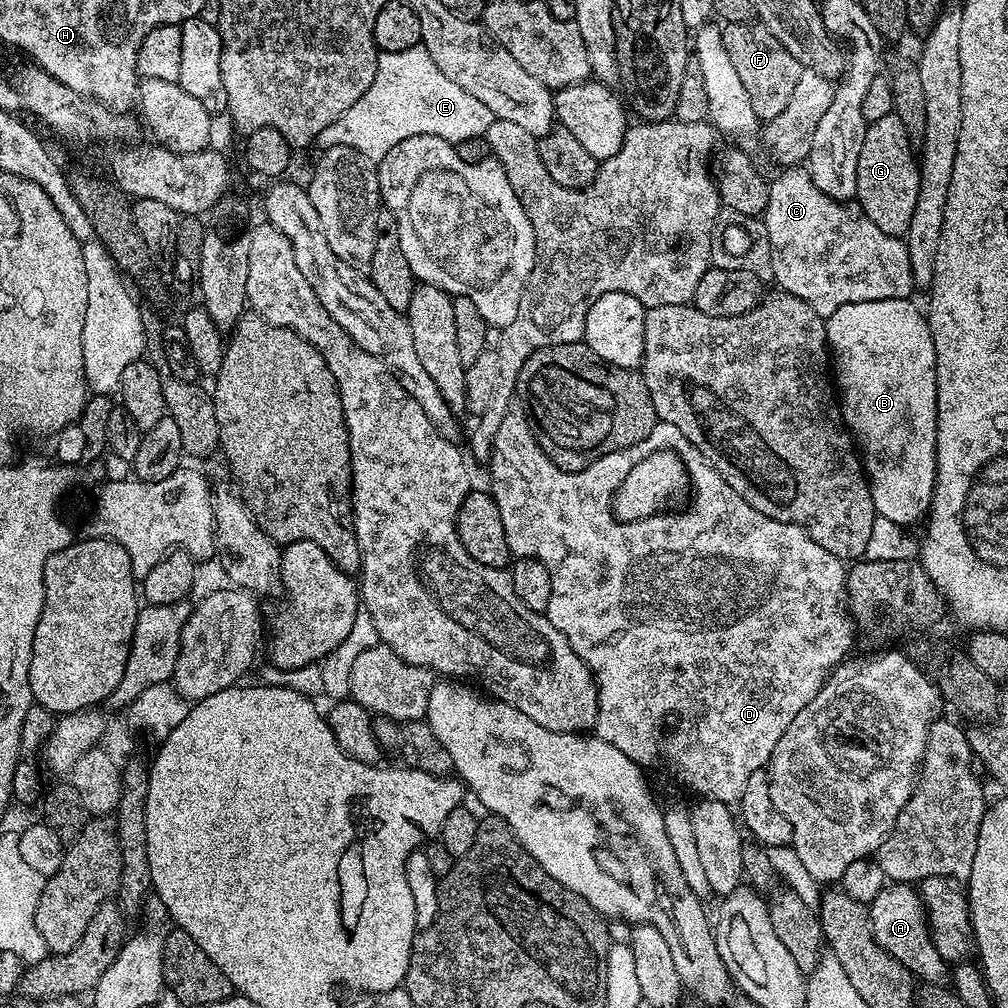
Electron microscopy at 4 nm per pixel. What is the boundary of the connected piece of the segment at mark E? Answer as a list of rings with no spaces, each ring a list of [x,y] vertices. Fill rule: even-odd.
[[[420,46],[410,51],[379,53],[374,81],[371,82],[370,89],[366,90],[349,110],[346,110],[346,114],[322,130],[314,142],[316,146],[319,145],[318,148],[321,151],[329,149],[330,146],[350,146],[351,149],[358,150],[367,160],[378,162],[406,138],[434,136],[457,144],[472,137],[487,135],[494,120],[493,112],[479,102],[478,98],[467,94],[458,83],[447,78],[446,74],[443,74],[442,70],[435,65],[434,58],[430,58],[425,49]]]

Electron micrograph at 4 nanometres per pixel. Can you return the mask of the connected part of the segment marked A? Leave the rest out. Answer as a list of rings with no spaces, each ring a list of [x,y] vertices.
[[[885,883],[882,894],[878,894],[878,898],[872,900],[868,917],[872,920],[874,938],[878,946],[882,946],[886,954],[898,958],[898,962],[902,962],[917,981],[924,984],[949,983],[949,961],[944,960],[934,946],[928,929],[928,916],[924,912],[924,901],[920,899],[919,891],[912,884]]]

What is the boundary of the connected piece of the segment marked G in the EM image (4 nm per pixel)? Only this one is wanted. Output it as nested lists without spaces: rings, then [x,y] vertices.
[[[895,114],[878,118],[868,125],[862,142],[862,154],[858,154],[858,182],[855,203],[868,218],[888,235],[903,237],[914,214],[914,202],[918,202],[920,170],[917,157],[906,138],[906,126]]]

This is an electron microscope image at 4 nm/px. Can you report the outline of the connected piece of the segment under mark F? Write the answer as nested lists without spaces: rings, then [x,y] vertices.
[[[759,22],[747,24],[725,23],[722,28],[722,42],[726,46],[726,54],[730,54],[734,71],[742,78],[742,86],[746,86],[746,94],[750,94],[750,102],[754,106],[757,121],[767,122],[778,118],[782,110],[786,110],[786,102],[790,102],[790,94],[794,94],[794,86],[798,86],[802,65],[798,58],[770,30]]]

